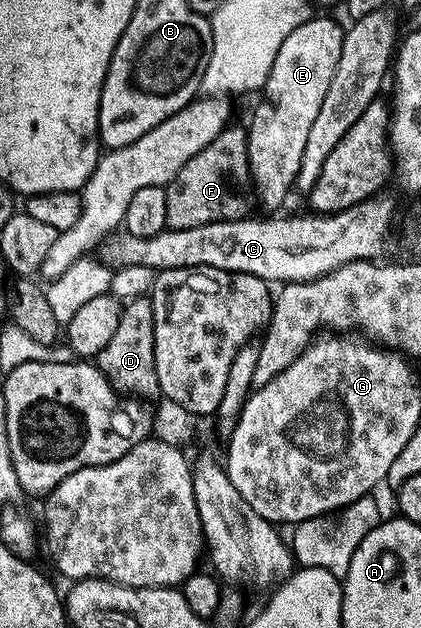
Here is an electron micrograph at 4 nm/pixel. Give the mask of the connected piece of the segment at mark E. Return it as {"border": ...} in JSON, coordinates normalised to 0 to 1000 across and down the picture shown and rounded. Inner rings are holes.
{"border":[[[736,27],[670,65],[670,78],[651,91],[641,123],[622,140],[627,159],[601,174],[599,191],[584,196],[599,296],[615,322],[620,317],[637,330],[670,328],[675,315],[696,309],[727,223],[803,107],[817,51],[819,45],[789,30]]]}

